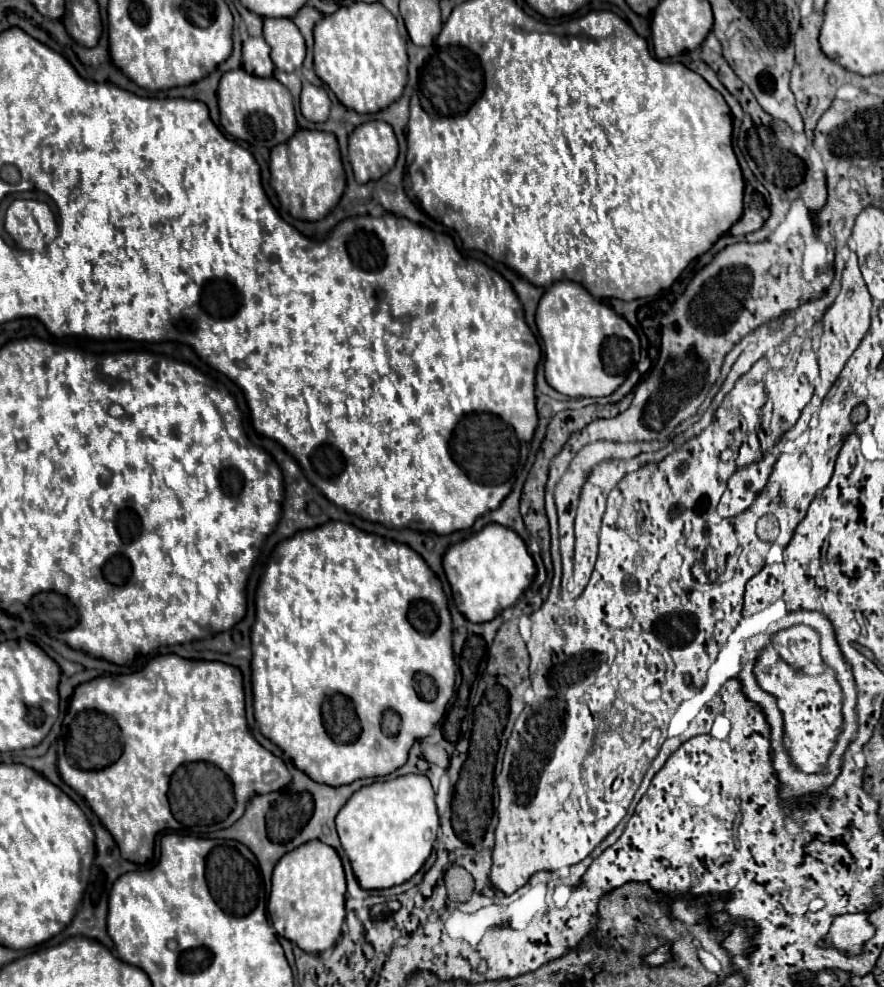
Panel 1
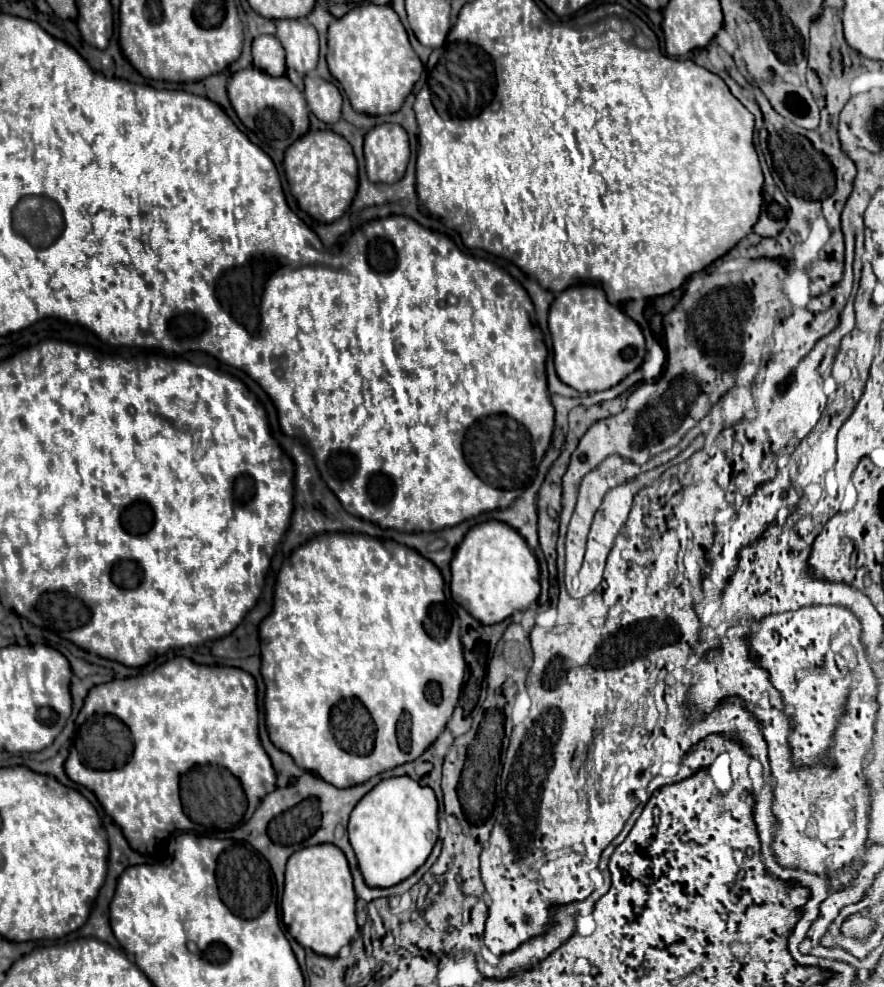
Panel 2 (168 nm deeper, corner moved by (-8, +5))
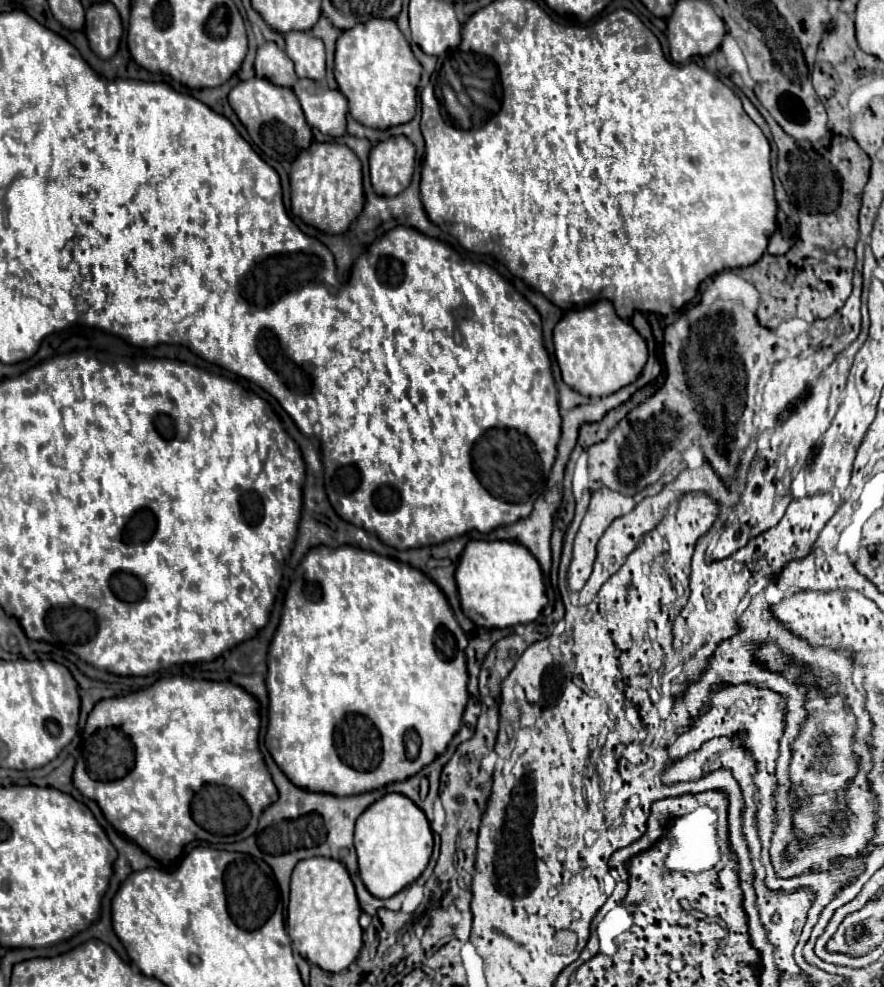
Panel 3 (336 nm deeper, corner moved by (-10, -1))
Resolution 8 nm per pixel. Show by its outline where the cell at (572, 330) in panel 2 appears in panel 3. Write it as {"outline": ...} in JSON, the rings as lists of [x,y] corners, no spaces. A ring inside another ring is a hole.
{"outline":[[[609,300],[583,310],[567,312],[553,330],[555,356],[567,386],[583,396],[607,396],[637,380],[647,362],[647,344],[641,334],[623,322]]]}

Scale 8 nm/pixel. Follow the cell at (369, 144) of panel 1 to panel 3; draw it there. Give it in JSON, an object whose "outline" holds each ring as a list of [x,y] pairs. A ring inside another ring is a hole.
{"outline":[[[405,136],[379,142],[369,156],[371,184],[379,196],[397,196],[411,184],[415,146]]]}

